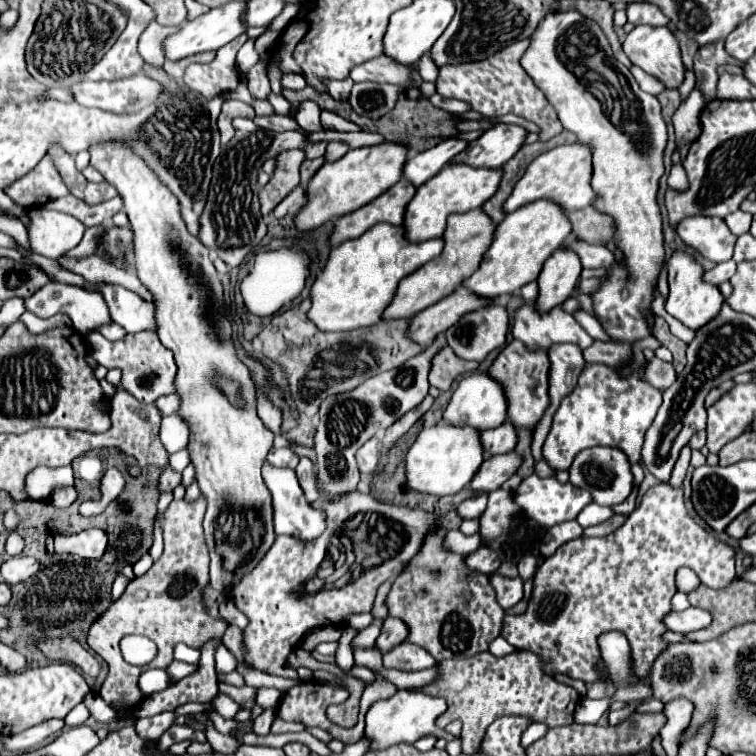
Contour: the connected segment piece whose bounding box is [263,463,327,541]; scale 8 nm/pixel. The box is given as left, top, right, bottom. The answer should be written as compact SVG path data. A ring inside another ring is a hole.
M263 465L265 485L273 495L273 511L275 511L275 533L291 535L299 541L315 541L327 527L327 513L323 509L315 509L303 495L303 489L297 483L293 469L277 469L271 465Z

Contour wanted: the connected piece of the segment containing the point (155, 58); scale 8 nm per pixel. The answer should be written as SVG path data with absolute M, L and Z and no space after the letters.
M151 21L149 27L143 31L139 41L139 53L145 59L147 65L163 67L165 55L163 55L163 39L171 33L175 33L179 27L161 27L159 23Z

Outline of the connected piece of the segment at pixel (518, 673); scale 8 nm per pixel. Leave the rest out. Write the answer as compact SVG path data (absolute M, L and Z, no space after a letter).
M483 651L471 659L441 661L437 669L437 679L425 687L419 687L417 691L443 697L447 701L447 711L435 721L439 729L443 729L453 719L461 719L465 755L481 753L485 731L497 717L521 715L533 723L545 723L547 727L555 727L555 723L573 723L579 695L573 687L563 685L547 675L541 657L533 651L513 651L505 657L495 657L489 651Z

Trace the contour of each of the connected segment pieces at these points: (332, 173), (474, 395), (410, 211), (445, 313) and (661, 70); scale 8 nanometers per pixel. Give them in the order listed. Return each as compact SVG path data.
M385 141L375 147L351 149L333 163L325 161L305 185L307 203L293 217L295 229L301 233L309 233L327 221L353 213L365 203L371 203L375 197L385 193L391 185L395 185L401 179L401 169L403 169L405 159L407 159L407 149L403 145Z
M467 375L465 379L459 381L459 387L455 389L445 413L443 413L443 421L453 425L453 427L473 427L477 431L485 431L485 429L495 429L499 427L503 421L507 419L507 401L503 395L503 389L497 385L497 381L493 381L489 375Z
M447 165L443 167L435 177L431 177L427 183L423 183L415 197L409 201L405 209L405 219L403 219L403 229L405 237L411 243L427 241L433 237L441 237L447 225L447 217L453 213L465 213L471 209L481 207L495 191L501 179L501 171L497 169L475 169L469 165Z
M457 287L451 295L447 295L439 303L417 313L411 319L411 323L405 331L405 337L417 345L427 347L433 343L437 333L447 331L451 325L455 325L461 319L461 315L465 315L473 309L485 307L489 303L493 303L493 301L481 301L481 297L469 293L465 287Z
M637 25L627 39L623 41L623 51L629 57L629 61L637 67L641 67L651 77L659 79L665 89L677 89L683 83L683 61L679 51L679 41L675 39L673 31L669 27L653 27L653 25Z

